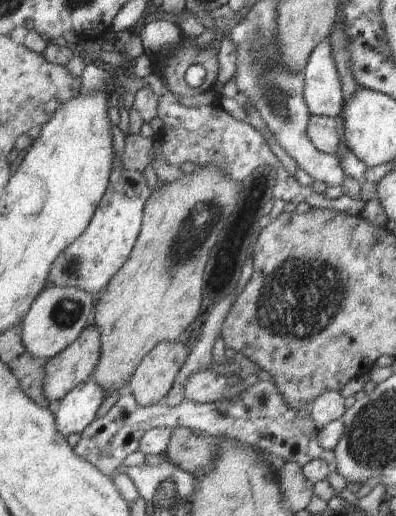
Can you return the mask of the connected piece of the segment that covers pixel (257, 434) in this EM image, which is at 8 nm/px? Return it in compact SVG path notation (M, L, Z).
M261 378L257 383L245 389L239 396L231 400L222 400L221 402L214 402L211 404L201 404L186 399L182 400L177 406L169 406L164 402L141 406L134 397L132 392L127 390L110 408L110 410L94 419L92 423L80 434L80 440L72 449L81 458L89 461L94 467L98 468L104 475L110 476L117 472L117 469L122 465L122 461L126 459L127 455L139 449L139 441L144 435L145 431L152 428L188 428L193 432L203 432L204 437L218 437L230 436L234 440L243 442L253 448L264 450L277 455L283 460L297 463L298 465L306 465L312 460L324 460L332 470L334 470L335 459L332 451L324 449L316 441L317 428L314 420L309 417L304 410L290 409L286 403L283 402L282 396L276 387L276 384L271 379Z

